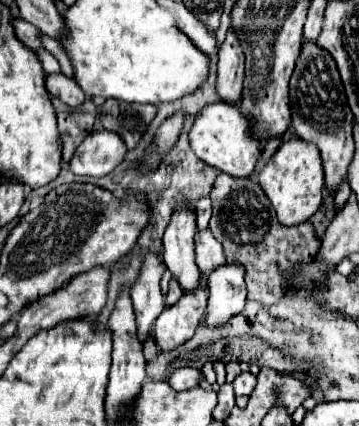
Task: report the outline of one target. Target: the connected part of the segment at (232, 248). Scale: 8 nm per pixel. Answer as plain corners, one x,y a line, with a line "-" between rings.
221,172
209,196
213,200
209,230
223,244
227,262
241,262
241,266
245,266
247,298
261,304
275,304
285,292
283,270
291,268
297,260
309,262
319,250
321,240
317,238
313,226
309,222
297,226
279,224
269,198
261,186
249,178
233,178

